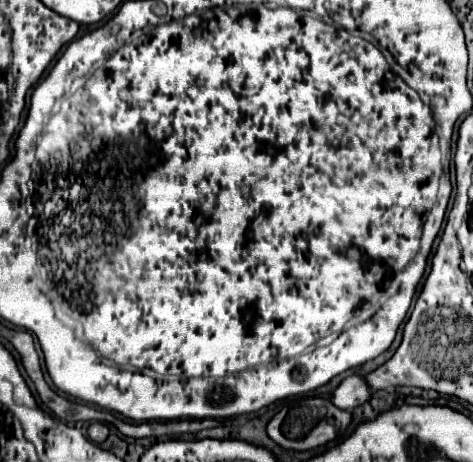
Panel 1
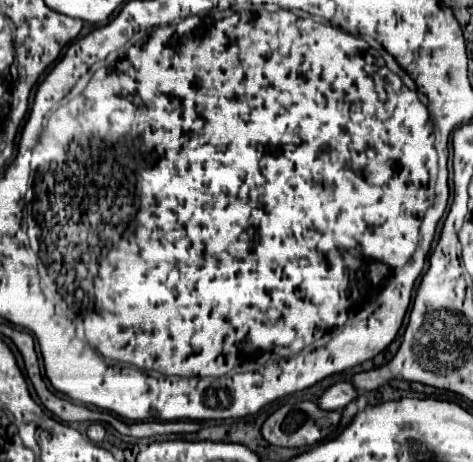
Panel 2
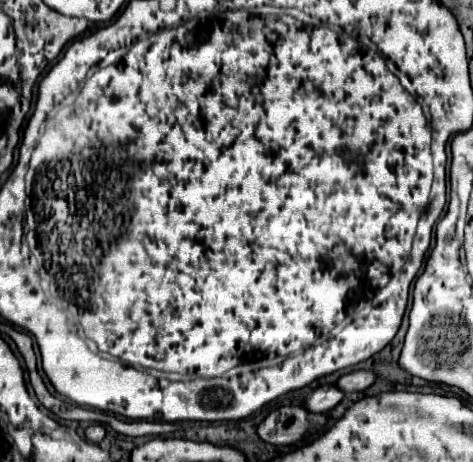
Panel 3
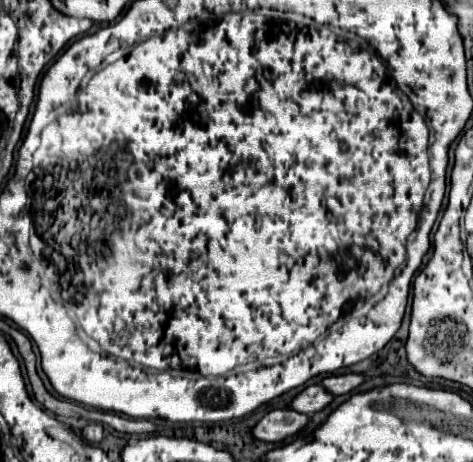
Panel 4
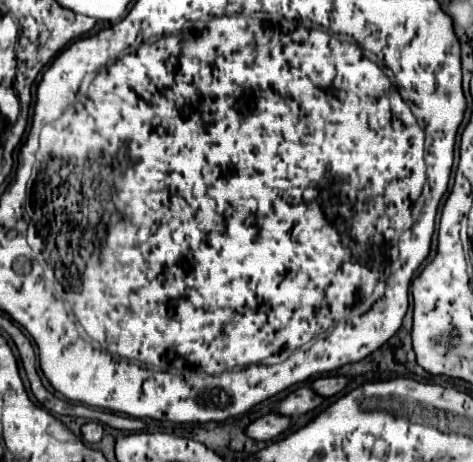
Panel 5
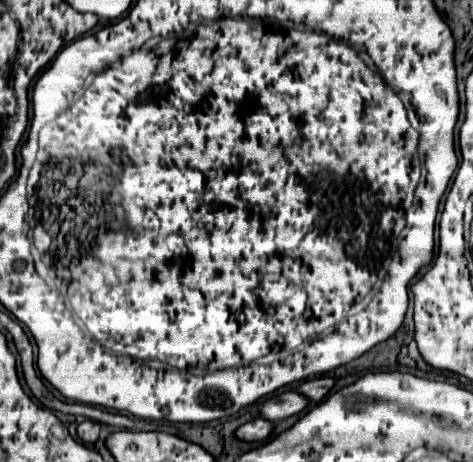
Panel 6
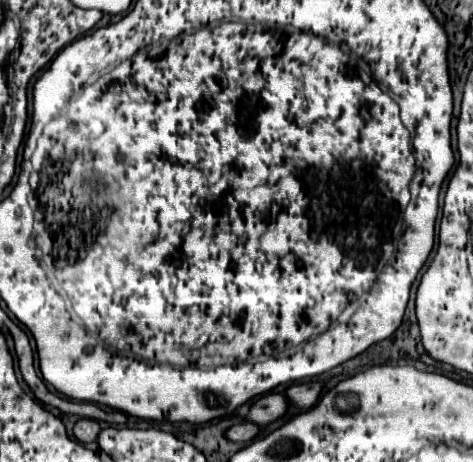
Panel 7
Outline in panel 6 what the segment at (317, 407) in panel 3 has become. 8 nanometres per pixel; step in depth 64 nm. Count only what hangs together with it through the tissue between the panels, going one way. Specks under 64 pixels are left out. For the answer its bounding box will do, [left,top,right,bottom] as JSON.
[262,390,312,422]

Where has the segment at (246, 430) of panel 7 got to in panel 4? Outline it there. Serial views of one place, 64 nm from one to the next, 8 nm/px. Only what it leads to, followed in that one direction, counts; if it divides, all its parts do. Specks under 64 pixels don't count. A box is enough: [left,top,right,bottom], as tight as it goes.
[254,408,308,442]

